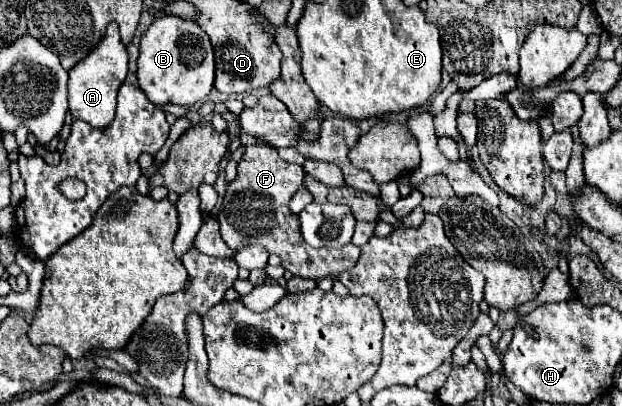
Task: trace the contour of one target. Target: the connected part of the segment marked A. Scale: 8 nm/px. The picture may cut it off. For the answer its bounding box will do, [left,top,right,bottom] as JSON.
[68,22,128,128]

